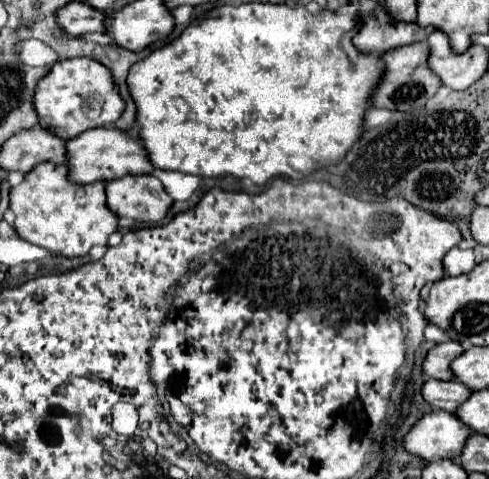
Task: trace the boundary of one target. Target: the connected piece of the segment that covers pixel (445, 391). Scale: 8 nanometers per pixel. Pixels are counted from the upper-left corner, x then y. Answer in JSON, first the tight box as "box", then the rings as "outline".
{"box":[421,379,471,413],"outline":[[[427,379],[421,387],[421,395],[431,407],[453,413],[471,395],[471,391],[467,387],[461,387],[457,381]]]}

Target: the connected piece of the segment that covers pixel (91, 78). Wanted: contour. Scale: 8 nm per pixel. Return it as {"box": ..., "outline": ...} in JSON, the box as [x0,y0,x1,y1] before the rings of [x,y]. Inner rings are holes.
{"box":[33,57,125,139],"outline":[[[91,57],[57,61],[49,75],[37,85],[33,103],[37,115],[43,121],[49,119],[49,129],[63,135],[63,139],[73,139],[87,129],[115,123],[125,109],[125,101],[119,95],[111,71]]]}

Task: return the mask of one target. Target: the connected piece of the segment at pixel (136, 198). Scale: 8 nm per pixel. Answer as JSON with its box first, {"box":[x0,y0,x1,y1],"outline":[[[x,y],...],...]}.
{"box":[105,175,173,223],"outline":[[[127,175],[109,181],[105,191],[107,205],[117,217],[127,217],[139,223],[161,221],[173,205],[173,199],[165,193],[163,183],[155,175]]]}

